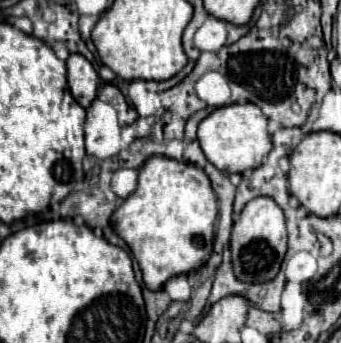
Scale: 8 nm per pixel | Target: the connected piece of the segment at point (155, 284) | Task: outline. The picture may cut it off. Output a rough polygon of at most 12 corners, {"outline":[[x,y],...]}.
{"outline":[[139,168],[113,230],[143,282],[201,268],[217,198],[201,168]]}

